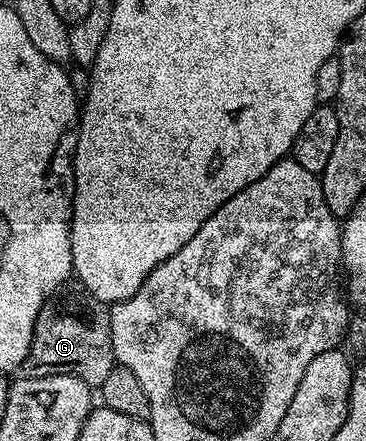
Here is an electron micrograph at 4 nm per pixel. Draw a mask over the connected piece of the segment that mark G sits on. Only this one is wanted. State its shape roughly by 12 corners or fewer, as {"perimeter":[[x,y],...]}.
{"perimeter":[[108,305],[41,306],[25,368],[98,386],[117,367]]}

